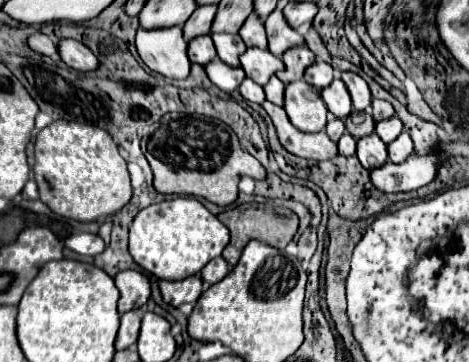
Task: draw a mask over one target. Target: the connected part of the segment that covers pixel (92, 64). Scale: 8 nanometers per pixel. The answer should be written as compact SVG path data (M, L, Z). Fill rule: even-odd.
M61 40L59 54L61 54L63 62L75 70L93 72L99 68L99 58L91 52L91 48L87 48L85 44L81 44L77 40Z

